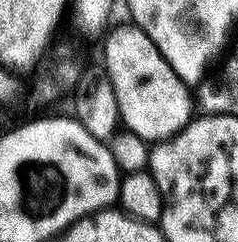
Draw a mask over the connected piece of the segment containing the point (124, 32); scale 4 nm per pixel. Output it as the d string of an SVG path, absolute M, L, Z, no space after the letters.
M135 24L127 25L118 27L114 32L112 30L103 39L102 65L112 76L114 96L118 96L120 105L120 121L145 140L171 138L193 117L193 95L192 98L188 95L191 93L183 80L174 72L174 68L168 66L167 60L162 52L158 52L150 36L146 36Z

